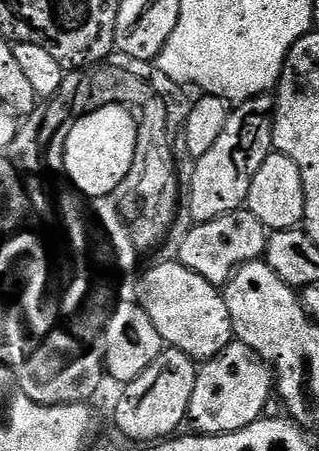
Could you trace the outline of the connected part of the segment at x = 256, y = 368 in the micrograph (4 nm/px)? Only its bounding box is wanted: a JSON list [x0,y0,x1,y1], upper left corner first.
[188,339,275,435]

